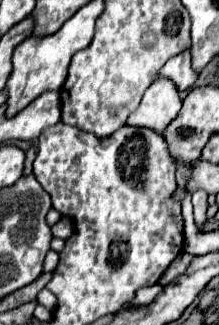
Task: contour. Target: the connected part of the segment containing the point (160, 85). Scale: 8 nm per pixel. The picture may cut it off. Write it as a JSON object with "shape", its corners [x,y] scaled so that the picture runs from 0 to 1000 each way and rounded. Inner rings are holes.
{"shape":[[[772,237],[717,243],[653,292],[644,323],[589,354],[580,385],[680,391],[717,409],[808,360],[826,335],[826,292],[808,262]]]}

